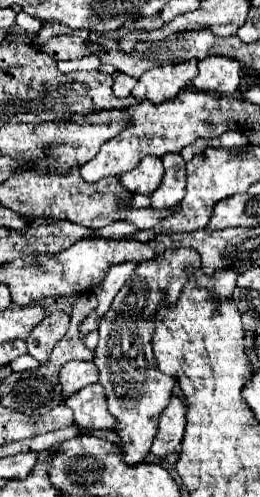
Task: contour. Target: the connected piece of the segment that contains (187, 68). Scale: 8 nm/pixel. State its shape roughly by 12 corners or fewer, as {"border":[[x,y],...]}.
{"border":[[197,61],[155,67],[141,75],[133,97],[163,103],[197,75]]}

